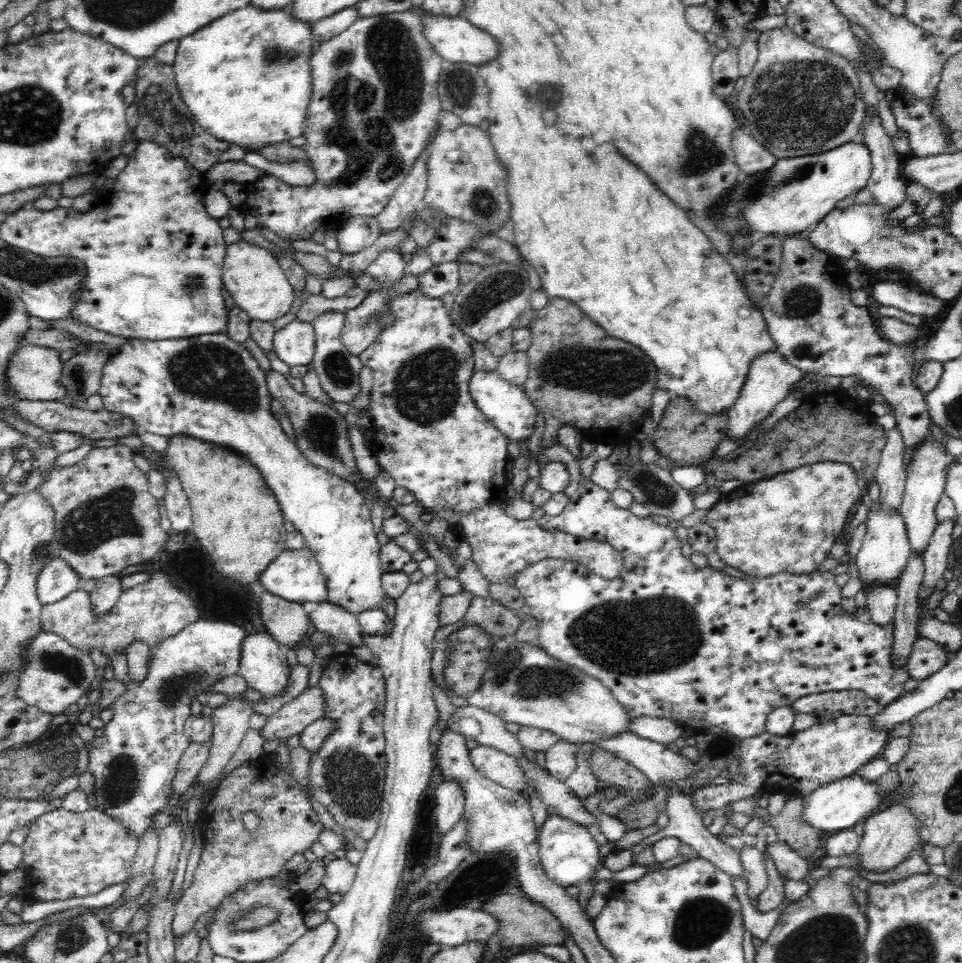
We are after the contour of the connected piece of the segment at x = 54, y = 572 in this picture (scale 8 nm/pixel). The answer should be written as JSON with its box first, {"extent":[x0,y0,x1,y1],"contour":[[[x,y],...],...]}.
{"extent":[36,556,80,605],"contour":[[[59,556],[48,558],[36,576],[36,597],[42,605],[54,604],[76,589],[80,577]]]}

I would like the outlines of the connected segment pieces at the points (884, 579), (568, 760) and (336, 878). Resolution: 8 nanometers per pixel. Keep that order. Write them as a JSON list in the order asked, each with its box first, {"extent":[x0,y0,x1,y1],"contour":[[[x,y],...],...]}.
[{"extent":[854,502,910,592],"contour":[[[874,502],[872,511],[867,514],[868,532],[855,556],[854,564],[856,565],[858,578],[861,581],[863,592],[868,592],[874,585],[896,586],[899,576],[903,573],[910,556],[910,545],[904,517],[899,511],[886,513],[880,509],[880,503]]]},{"extent":[546,741,580,781],"contour":[[[556,741],[546,752],[546,768],[554,778],[565,781],[576,770],[580,745]]]},{"extent":[323,855,357,894],"contour":[[[346,855],[335,857],[325,868],[323,879],[324,888],[330,888],[331,894],[348,894],[354,884],[357,874],[357,865],[352,864]]]}]

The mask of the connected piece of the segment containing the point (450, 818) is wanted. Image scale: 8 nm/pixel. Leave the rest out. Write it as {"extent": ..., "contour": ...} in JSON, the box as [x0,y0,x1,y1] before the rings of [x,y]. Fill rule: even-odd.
{"extent":[435,781,464,838],"contour":[[[443,781],[435,788],[436,829],[442,838],[462,818],[464,797],[456,781]]]}

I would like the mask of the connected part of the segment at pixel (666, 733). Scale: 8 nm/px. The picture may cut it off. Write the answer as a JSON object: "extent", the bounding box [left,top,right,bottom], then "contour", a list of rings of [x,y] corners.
{"extent":[631,716,685,745],"contour":[[[639,716],[631,722],[631,732],[640,738],[666,745],[680,738],[685,728],[670,719]]]}

